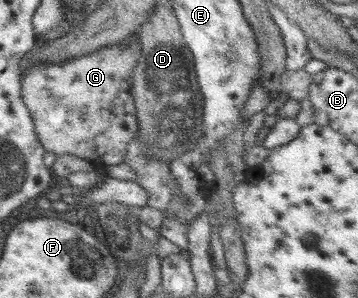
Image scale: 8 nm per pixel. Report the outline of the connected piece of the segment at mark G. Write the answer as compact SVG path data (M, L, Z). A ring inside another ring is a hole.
M135 42L130 45L130 47L115 44L94 50L79 58L72 58L71 60L55 64L34 64L32 67L29 67L21 77L21 98L23 99L26 108L30 111L36 135L38 136L39 142L44 146L45 151L51 151L56 156L75 155L76 157L87 159L95 164L97 169L106 165L118 165L119 163L124 162L128 151L128 144L137 134L137 129L139 129L137 117L135 116L134 98L132 96L132 70L137 67L140 56L140 44Z

